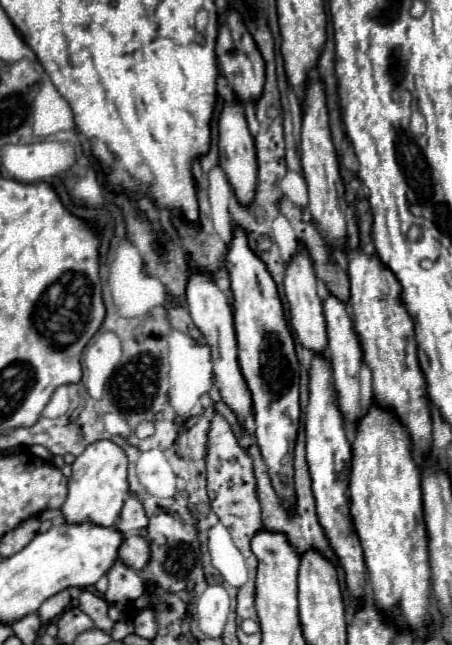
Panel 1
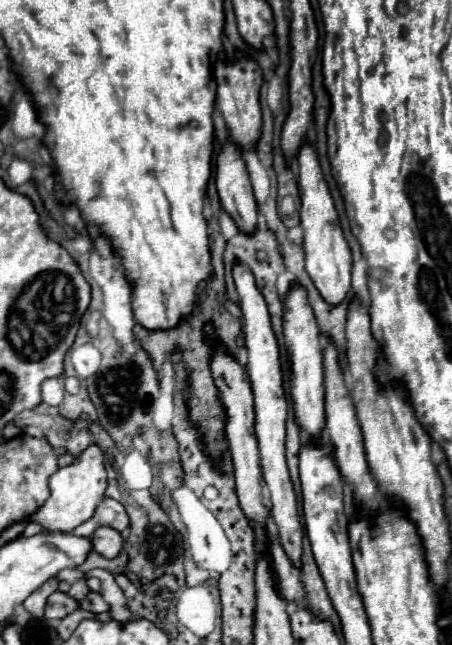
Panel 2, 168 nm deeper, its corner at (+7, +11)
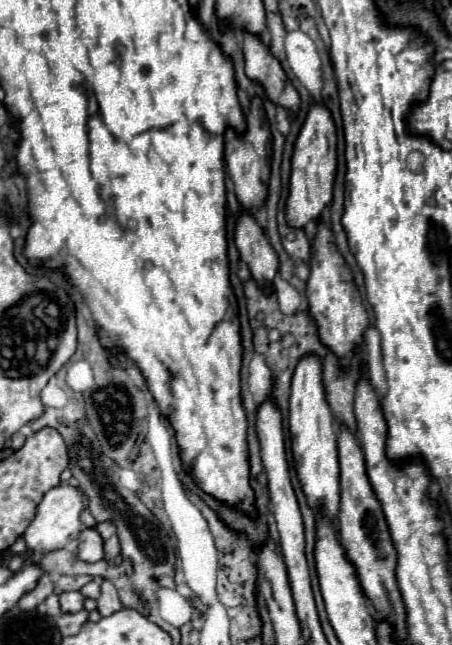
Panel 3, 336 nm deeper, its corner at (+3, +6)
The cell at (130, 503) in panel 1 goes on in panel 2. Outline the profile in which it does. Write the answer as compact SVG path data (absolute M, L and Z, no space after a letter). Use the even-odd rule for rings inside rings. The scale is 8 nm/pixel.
M106 498L96 508L94 516L90 520L86 520L84 524L80 524L78 528L74 528L72 532L78 536L90 536L94 530L98 530L102 526L110 526L110 528L124 532L128 528L128 524L130 524L130 518L126 516L126 508L122 508L122 504L118 504L118 500Z

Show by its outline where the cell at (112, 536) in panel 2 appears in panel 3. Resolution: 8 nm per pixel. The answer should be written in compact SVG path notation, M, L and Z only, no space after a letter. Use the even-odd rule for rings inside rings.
M82 529L78 535L78 547L76 553L82 561L88 563L96 563L100 559L104 559L104 549L102 549L104 541L100 537L100 533L96 529Z

